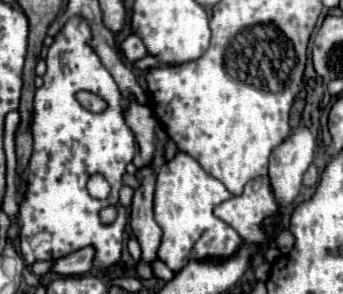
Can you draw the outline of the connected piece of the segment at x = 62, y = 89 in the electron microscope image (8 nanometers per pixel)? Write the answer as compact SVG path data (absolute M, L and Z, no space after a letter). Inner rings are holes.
M73 16L61 32L55 36L53 44L49 46L47 54L47 72L43 76L43 88L35 92L35 110L33 110L33 156L29 162L29 190L25 198L19 204L19 216L21 216L21 230L19 230L19 240L21 240L21 256L25 258L27 264L33 264L37 260L59 260L71 252L77 252L85 246L93 246L95 258L93 266L99 270L111 268L121 260L121 250L123 250L123 232L127 226L127 210L117 208L117 218L113 224L103 224L99 212L105 206L117 206L119 204L119 188L123 188L123 174L127 164L135 156L135 134L125 122L125 112L123 112L123 100L121 92L113 80L113 76L107 72L107 68L101 64L101 58L97 56L95 48L91 46L91 26L83 16ZM87 90L97 96L101 96L107 102L107 108L99 114L85 110L79 100L77 92ZM93 174L105 176L105 180L111 186L111 194L107 200L97 200L91 198L87 192L87 180ZM39 232L51 234L49 242L41 242L37 248L31 248L31 238L37 236Z

